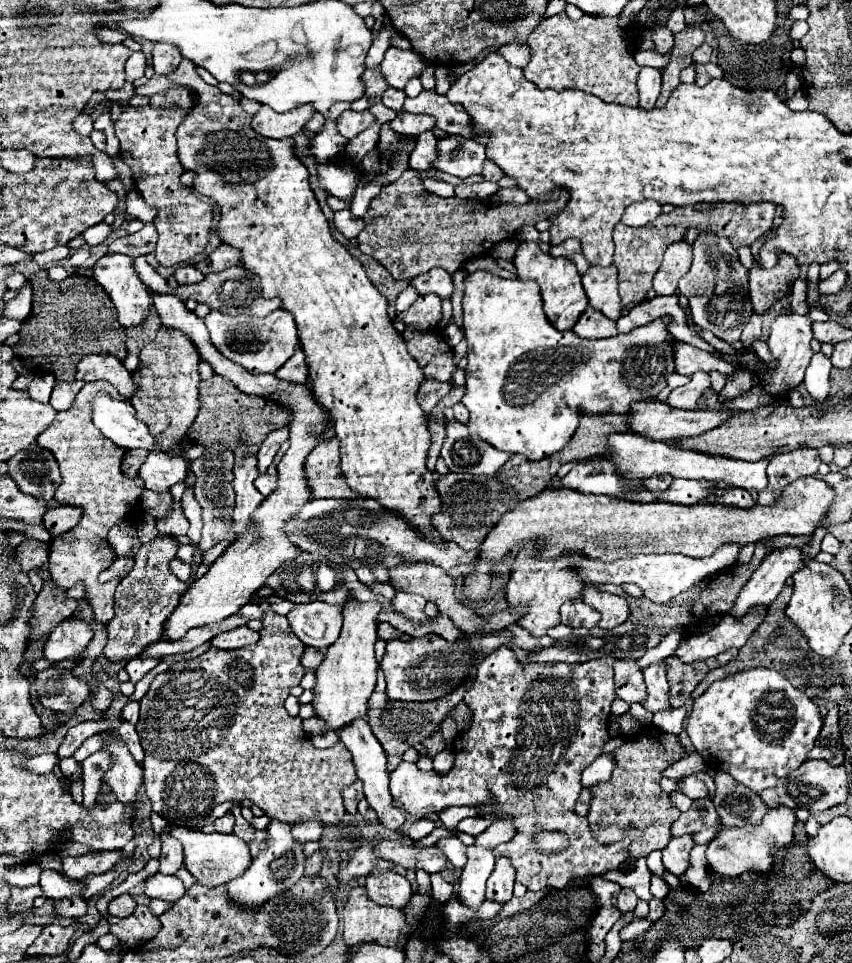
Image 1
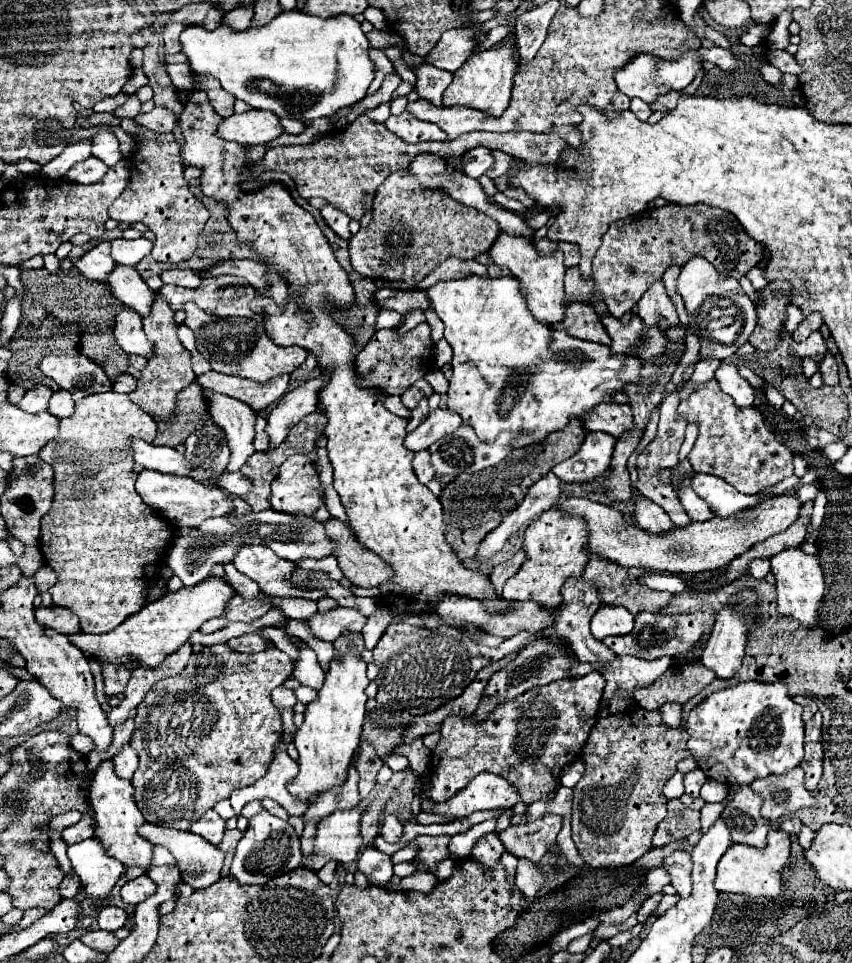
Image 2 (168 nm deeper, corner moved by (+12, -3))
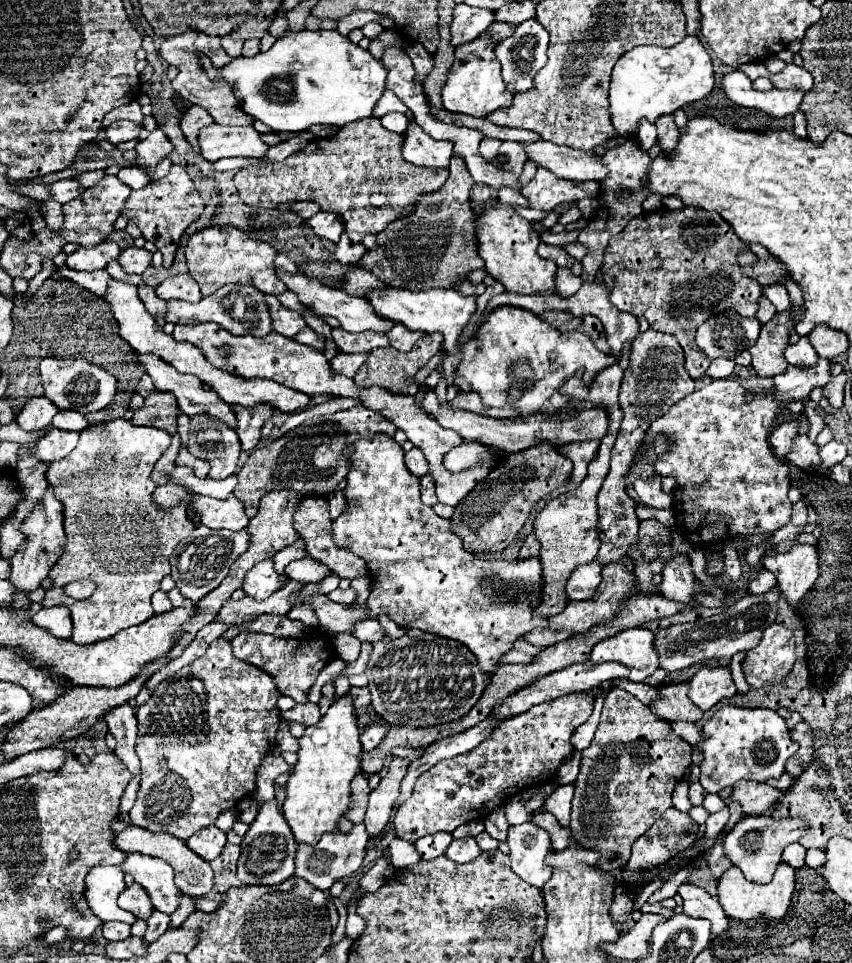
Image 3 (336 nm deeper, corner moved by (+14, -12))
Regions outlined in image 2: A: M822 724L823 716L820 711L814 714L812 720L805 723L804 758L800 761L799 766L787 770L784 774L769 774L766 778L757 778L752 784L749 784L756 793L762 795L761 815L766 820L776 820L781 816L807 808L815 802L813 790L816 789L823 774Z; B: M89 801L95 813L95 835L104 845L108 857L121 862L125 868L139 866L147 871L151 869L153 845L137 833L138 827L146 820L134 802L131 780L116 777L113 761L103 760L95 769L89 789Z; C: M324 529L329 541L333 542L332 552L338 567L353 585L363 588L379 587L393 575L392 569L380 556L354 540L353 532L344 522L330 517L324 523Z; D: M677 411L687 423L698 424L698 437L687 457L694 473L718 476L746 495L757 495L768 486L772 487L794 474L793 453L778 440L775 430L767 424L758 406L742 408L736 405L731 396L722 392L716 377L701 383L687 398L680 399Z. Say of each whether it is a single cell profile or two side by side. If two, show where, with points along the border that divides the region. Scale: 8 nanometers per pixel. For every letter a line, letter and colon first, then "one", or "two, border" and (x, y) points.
A: two, border (799, 765), (804, 775), (804, 785), (812, 791)
B: one
C: one
D: one

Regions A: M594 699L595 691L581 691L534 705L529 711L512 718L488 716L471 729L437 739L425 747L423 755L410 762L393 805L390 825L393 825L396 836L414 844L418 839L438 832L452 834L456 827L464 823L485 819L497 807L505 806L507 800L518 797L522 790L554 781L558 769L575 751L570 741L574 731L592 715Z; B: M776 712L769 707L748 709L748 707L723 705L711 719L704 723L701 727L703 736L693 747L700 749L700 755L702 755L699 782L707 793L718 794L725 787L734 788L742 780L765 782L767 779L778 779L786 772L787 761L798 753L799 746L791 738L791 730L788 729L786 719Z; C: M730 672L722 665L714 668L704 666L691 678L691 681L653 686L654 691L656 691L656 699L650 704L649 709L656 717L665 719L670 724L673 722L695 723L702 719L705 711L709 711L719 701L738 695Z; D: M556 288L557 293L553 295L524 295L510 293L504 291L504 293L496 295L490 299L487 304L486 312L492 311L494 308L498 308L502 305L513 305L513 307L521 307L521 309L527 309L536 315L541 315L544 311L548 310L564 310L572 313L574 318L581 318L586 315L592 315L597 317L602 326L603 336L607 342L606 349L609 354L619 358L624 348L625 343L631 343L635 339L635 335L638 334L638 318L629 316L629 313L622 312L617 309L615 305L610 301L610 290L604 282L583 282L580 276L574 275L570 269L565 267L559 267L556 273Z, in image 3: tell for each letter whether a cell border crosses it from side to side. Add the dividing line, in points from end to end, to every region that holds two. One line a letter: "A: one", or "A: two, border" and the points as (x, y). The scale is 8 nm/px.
A: two, border (502, 719), (472, 749), (441, 758), (427, 768), (415, 780), (409, 797), (394, 813)
B: one
C: two, border (689, 681), (687, 696), (703, 712)
D: two, border (583, 282), (577, 291), (570, 296), (562, 297), (556, 294)

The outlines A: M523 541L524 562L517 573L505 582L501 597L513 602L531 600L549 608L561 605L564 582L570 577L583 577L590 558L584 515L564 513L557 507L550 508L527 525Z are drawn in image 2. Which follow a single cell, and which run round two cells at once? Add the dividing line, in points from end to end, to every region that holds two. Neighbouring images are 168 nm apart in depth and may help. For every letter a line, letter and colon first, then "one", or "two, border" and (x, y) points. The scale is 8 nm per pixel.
A: one

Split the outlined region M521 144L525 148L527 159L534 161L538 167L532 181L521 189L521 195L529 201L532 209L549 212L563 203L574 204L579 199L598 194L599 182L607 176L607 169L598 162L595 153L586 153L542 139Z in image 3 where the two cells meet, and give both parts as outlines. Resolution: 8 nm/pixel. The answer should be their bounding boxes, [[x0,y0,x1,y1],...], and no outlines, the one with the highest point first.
[[521,139,607,182],[521,168,599,211]]

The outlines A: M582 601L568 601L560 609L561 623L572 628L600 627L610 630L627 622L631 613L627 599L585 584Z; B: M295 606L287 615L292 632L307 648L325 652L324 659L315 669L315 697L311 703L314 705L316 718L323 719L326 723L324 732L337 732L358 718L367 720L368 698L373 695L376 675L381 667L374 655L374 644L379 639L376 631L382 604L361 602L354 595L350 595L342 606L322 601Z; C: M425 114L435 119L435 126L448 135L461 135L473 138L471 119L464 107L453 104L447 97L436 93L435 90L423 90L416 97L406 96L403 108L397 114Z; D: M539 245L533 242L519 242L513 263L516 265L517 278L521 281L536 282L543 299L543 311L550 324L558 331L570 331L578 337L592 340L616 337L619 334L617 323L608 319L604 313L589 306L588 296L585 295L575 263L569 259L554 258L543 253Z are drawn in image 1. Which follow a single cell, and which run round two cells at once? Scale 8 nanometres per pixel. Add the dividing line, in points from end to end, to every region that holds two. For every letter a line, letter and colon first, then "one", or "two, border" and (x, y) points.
A: two, border (582, 602), (587, 603), (599, 614), (600, 617), (597, 625)
B: two, border (342, 606), (340, 632), (323, 650)
C: one
D: two, border (588, 305), (579, 317), (571, 329)

